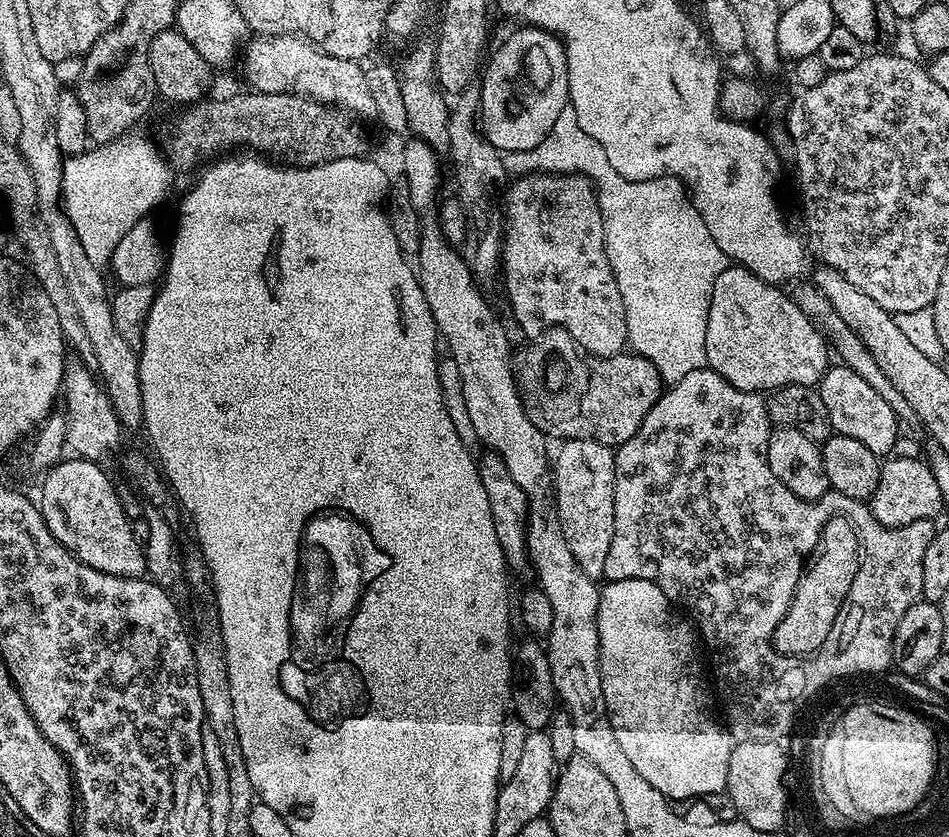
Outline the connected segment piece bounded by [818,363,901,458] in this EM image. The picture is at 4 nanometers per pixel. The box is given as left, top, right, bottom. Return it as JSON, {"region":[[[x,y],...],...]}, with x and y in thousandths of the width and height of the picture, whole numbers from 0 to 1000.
{"region":[[[882,434],[868,446],[862,467],[870,485],[870,495],[877,505],[878,517],[891,523],[901,523],[922,545],[932,547],[939,541],[936,539],[943,533],[944,524],[948,521],[949,503],[942,495],[942,490],[938,490],[934,476],[929,476],[929,471],[925,471],[925,466],[921,466],[917,456],[911,456],[905,447],[900,447],[900,442],[896,442],[890,435]]]}

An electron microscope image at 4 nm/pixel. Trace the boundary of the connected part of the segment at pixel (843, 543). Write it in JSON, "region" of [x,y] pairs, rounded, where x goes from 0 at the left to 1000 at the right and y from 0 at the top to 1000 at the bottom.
{"region":[[[887,607],[883,609],[885,609],[881,616],[883,621],[870,631],[870,648],[866,652],[868,664],[854,681],[854,688],[845,693],[841,712],[830,714],[830,719],[839,722],[837,722],[837,741],[830,741],[830,757],[828,757],[830,762],[820,762],[820,769],[826,777],[847,779],[862,772],[868,757],[877,753],[877,736],[881,731],[881,724],[887,722],[887,714],[885,717],[879,714],[875,707],[883,705],[883,693],[898,693],[906,686],[906,643],[900,638],[900,633],[896,636],[896,631],[887,624]]]}

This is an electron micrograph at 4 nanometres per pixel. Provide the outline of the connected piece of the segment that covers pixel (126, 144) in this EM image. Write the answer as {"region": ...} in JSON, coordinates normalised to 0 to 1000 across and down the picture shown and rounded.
{"region":[[[138,158],[114,172],[100,173],[86,185],[73,188],[65,198],[65,247],[95,313],[106,320],[117,312],[132,280],[148,263],[155,262],[159,251],[174,239],[185,209],[168,173],[145,159]]]}

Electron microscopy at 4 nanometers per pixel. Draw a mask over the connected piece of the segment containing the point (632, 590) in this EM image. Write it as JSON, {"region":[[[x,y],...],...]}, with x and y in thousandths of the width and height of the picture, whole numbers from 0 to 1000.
{"region":[[[646,693],[638,697],[632,703],[630,719],[630,767],[634,824],[642,860],[668,920],[708,958],[764,945],[767,939],[765,920],[769,920],[769,901],[773,892],[771,876],[760,861],[758,865],[750,852],[750,841],[746,838],[748,817],[741,812],[744,798],[738,795],[734,756],[713,730],[709,718],[704,717],[689,695]]]}

